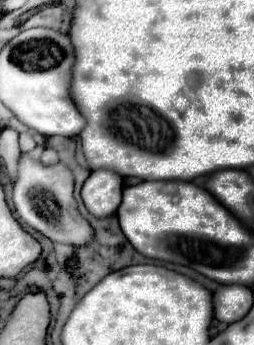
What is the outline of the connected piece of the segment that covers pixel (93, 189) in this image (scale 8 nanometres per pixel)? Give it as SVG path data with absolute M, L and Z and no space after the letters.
M109 169L93 171L81 189L83 203L95 217L113 215L121 203L121 193L123 193L123 177Z

